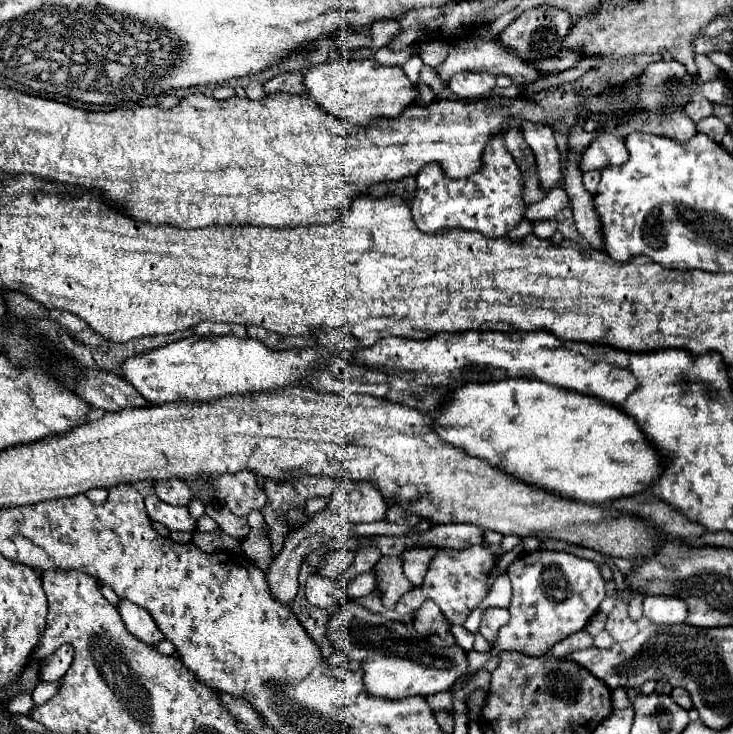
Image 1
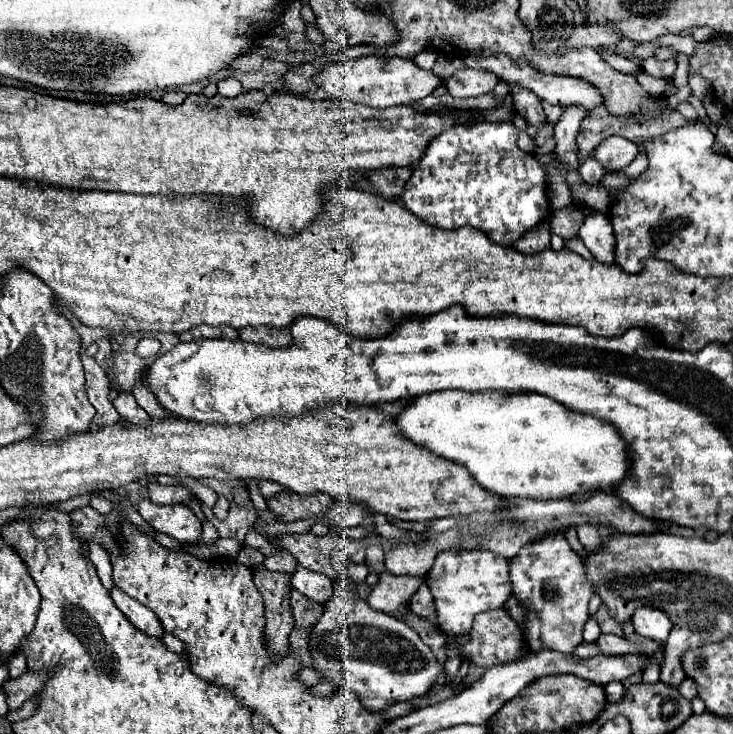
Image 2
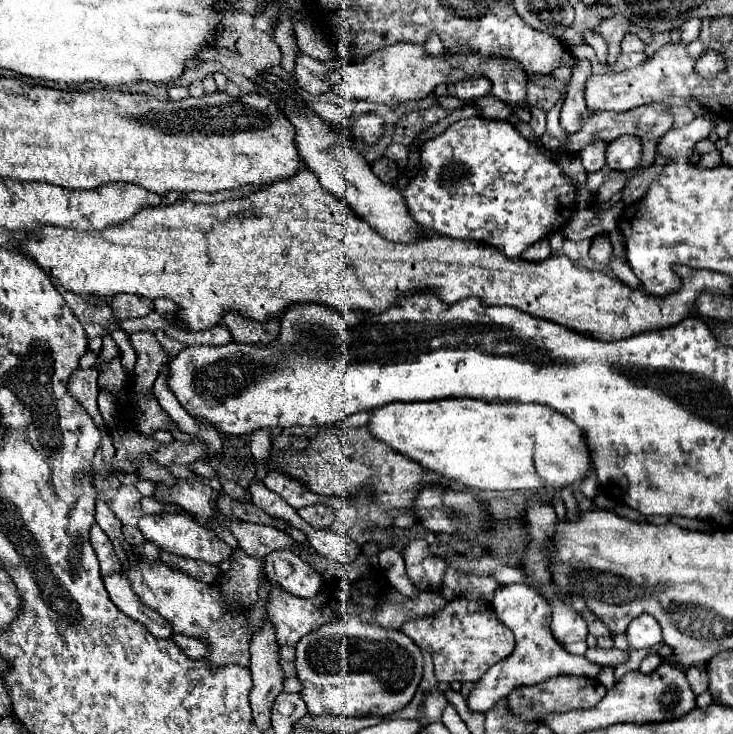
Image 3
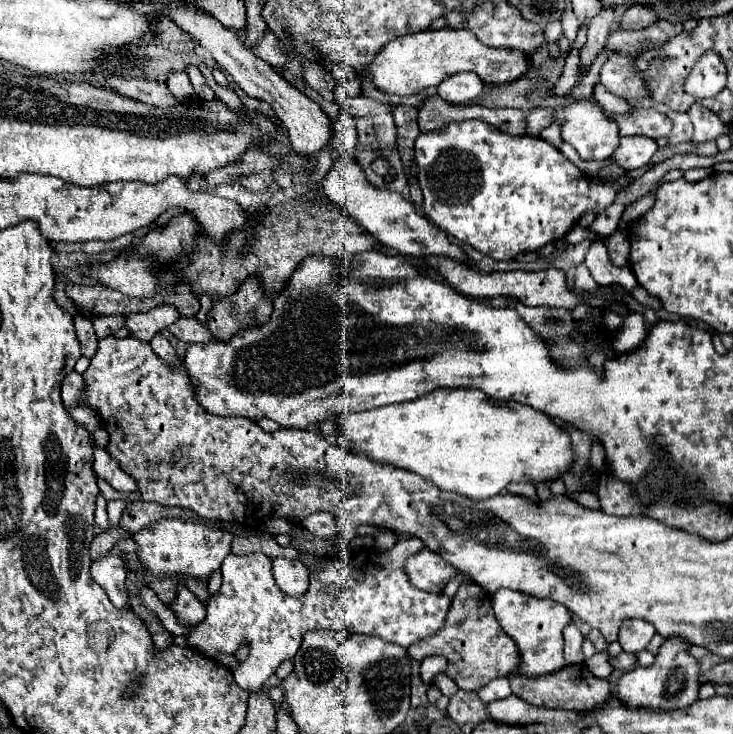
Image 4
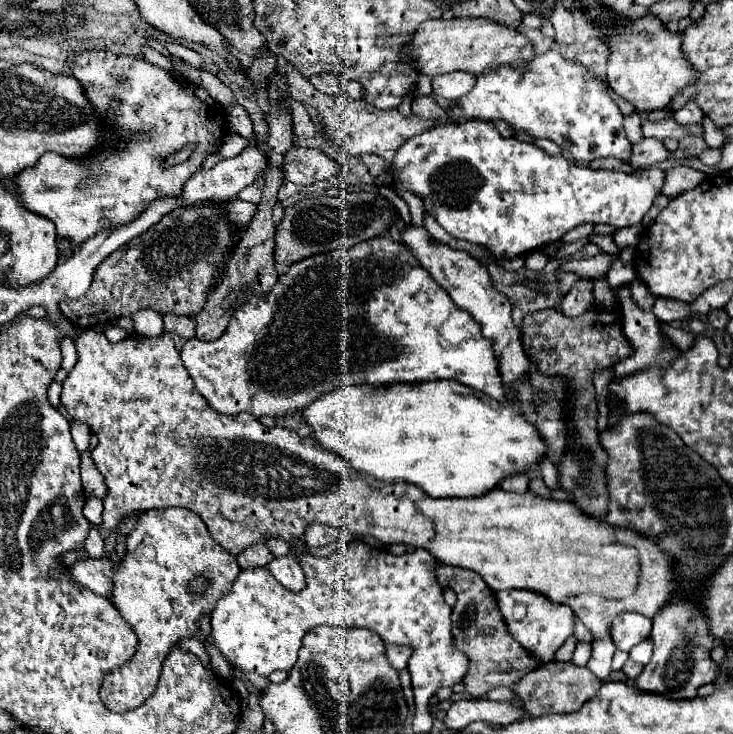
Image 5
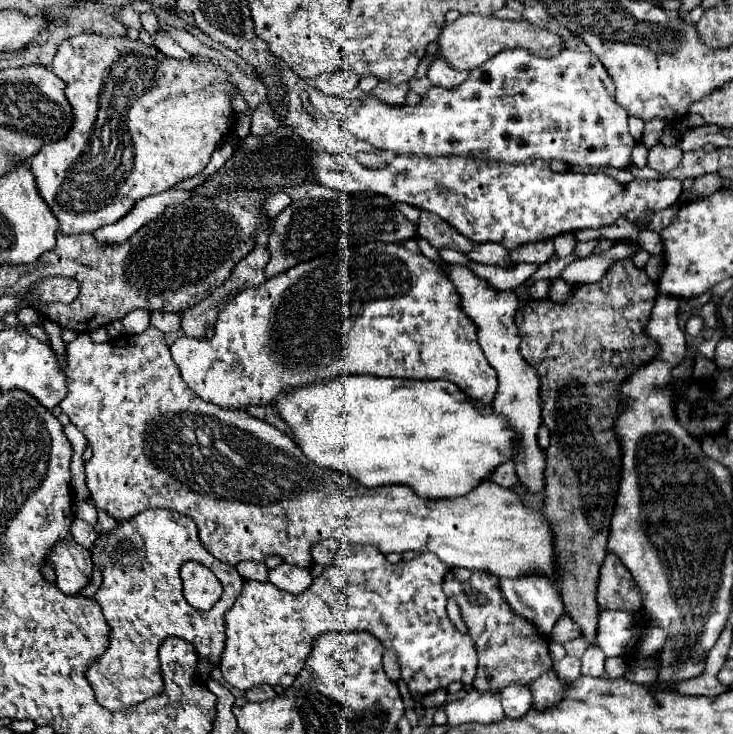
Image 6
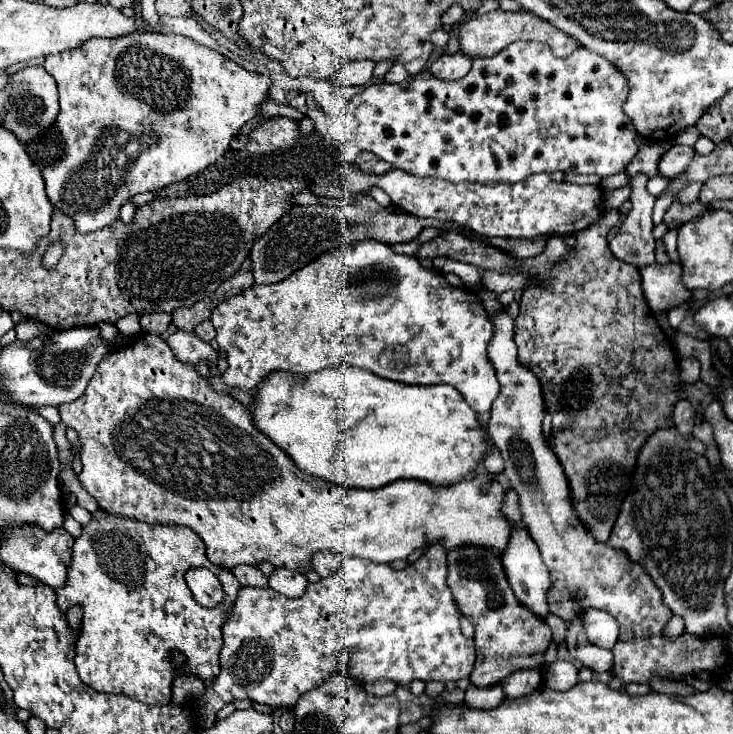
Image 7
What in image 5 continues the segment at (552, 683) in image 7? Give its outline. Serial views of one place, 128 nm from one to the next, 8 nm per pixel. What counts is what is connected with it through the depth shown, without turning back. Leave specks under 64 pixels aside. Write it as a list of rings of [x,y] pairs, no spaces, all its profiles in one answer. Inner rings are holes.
[[[578,642],[576,650],[574,650],[574,656],[572,656],[572,664],[586,666],[588,658],[590,658],[590,644],[588,642]]]

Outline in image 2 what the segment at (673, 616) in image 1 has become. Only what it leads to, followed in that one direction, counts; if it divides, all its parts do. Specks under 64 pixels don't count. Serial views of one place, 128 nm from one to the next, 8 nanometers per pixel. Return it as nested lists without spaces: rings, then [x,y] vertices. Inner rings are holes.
[[[638,608],[632,616],[632,626],[638,636],[654,640],[658,644],[664,644],[668,640],[668,632],[672,628],[668,616],[654,608]]]

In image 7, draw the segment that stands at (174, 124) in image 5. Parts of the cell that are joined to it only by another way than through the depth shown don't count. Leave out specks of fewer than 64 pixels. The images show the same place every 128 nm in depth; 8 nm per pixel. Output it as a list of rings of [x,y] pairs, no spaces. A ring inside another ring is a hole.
[[[136,32],[132,36],[124,36],[124,38],[116,38],[116,40],[94,38],[94,40],[84,42],[80,48],[76,48],[72,52],[46,56],[44,68],[56,80],[56,86],[60,92],[60,114],[56,118],[56,126],[60,128],[60,136],[64,136],[64,160],[60,160],[60,164],[56,164],[56,168],[44,168],[42,178],[46,182],[46,194],[52,202],[52,206],[62,210],[64,214],[68,214],[74,220],[74,226],[78,232],[94,232],[104,226],[110,226],[118,218],[120,206],[130,196],[146,192],[146,190],[158,190],[168,184],[180,182],[192,174],[202,172],[206,166],[214,164],[230,148],[232,138],[240,134],[242,126],[260,114],[260,106],[264,102],[270,102],[270,86],[272,86],[270,76],[248,72],[242,66],[238,66],[236,62],[222,56],[220,52],[200,46],[186,36],[154,34],[154,32],[142,32],[142,34]]]

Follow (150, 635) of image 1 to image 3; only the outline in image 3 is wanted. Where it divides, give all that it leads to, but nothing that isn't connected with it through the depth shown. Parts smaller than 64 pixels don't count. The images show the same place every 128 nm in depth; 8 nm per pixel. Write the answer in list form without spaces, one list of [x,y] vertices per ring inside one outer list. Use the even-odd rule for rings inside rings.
[[[114,572],[114,574],[104,576],[104,588],[110,594],[110,600],[116,604],[118,610],[128,614],[132,620],[144,624],[156,638],[164,638],[164,640],[172,638],[174,632],[168,620],[162,618],[156,610],[144,606],[144,602],[132,590],[132,584],[124,576],[124,572]]]

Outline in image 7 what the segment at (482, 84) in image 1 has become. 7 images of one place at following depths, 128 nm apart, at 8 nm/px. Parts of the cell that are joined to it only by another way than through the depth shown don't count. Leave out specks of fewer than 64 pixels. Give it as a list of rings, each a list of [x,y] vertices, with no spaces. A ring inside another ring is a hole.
[[[456,52],[456,54],[442,54],[438,56],[432,64],[430,64],[430,72],[436,78],[444,78],[444,80],[460,80],[468,74],[472,66],[472,58]]]

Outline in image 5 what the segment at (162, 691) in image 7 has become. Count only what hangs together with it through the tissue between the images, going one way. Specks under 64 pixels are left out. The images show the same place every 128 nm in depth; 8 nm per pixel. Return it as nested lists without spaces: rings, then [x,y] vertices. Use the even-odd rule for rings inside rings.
[[[154,508],[140,514],[136,528],[126,538],[124,558],[114,564],[112,594],[108,596],[138,636],[138,644],[132,660],[104,676],[100,688],[102,704],[112,712],[138,708],[156,690],[162,662],[176,640],[204,640],[200,618],[212,614],[216,602],[232,590],[238,574],[240,566],[236,558],[228,556],[210,540],[206,524],[194,512],[186,508]],[[198,574],[212,580],[206,596],[192,596],[186,592],[188,582]]]

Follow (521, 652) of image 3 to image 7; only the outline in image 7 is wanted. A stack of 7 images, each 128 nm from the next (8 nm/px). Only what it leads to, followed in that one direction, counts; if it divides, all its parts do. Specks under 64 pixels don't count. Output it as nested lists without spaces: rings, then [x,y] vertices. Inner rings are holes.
[[[520,526],[512,528],[510,540],[508,540],[508,548],[504,550],[502,562],[504,562],[504,570],[506,570],[506,576],[508,576],[508,582],[510,582],[510,586],[514,590],[514,594],[516,594],[516,598],[520,600],[520,604],[524,604],[534,614],[544,618],[548,614],[546,594],[548,594],[548,588],[550,588],[550,576],[548,576],[548,570],[544,568],[540,552],[538,552],[538,548],[536,548],[536,544],[530,538],[526,528],[520,528]]]

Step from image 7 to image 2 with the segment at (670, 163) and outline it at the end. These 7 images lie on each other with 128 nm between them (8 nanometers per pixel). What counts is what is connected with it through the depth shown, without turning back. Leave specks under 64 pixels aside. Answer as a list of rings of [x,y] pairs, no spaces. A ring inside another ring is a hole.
[[[618,136],[604,140],[604,144],[600,144],[600,148],[596,148],[594,152],[596,160],[600,160],[600,164],[604,164],[606,170],[622,170],[636,158],[636,154],[638,146]]]

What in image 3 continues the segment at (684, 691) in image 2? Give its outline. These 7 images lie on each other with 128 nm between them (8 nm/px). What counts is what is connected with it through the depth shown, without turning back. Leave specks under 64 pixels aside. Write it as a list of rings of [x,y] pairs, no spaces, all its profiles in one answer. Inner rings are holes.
[[[692,666],[692,668],[688,668],[686,676],[688,676],[688,682],[690,682],[694,694],[702,694],[708,690],[708,672],[704,672],[704,668]]]

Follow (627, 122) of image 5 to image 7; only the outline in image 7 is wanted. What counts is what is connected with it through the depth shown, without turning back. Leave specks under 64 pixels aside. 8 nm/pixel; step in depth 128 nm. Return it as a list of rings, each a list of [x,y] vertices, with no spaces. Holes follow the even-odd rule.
[[[636,176],[632,180],[632,210],[610,240],[610,250],[616,260],[634,264],[640,270],[656,264],[656,240],[652,236],[652,208],[656,198],[648,194],[646,182],[648,176]]]

